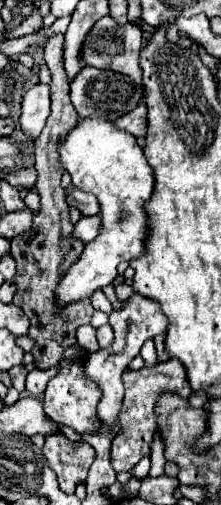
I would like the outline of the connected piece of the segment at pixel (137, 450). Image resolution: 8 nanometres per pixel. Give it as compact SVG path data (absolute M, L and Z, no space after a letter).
M167 360L159 362L153 368L141 368L141 370L127 370L123 374L123 384L125 384L125 398L123 398L123 410L121 410L121 432L113 438L111 446L111 464L115 472L131 472L135 464L151 452L151 440L157 430L157 400L167 394L175 392L181 398L189 398L191 388L185 376L185 368L181 368L181 362L177 360Z

